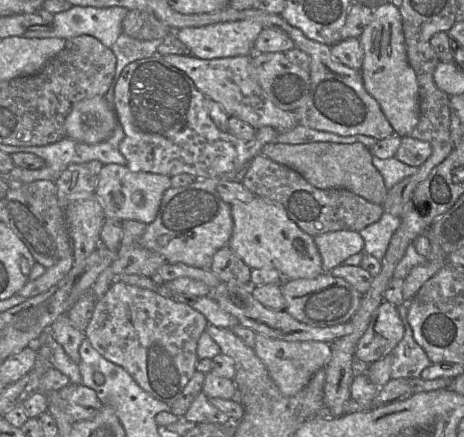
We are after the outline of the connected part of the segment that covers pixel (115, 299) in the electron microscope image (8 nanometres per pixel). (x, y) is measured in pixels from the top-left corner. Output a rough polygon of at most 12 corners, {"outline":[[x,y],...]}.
{"outline":[[115,279],[85,336],[170,407],[196,372],[201,313]]}

